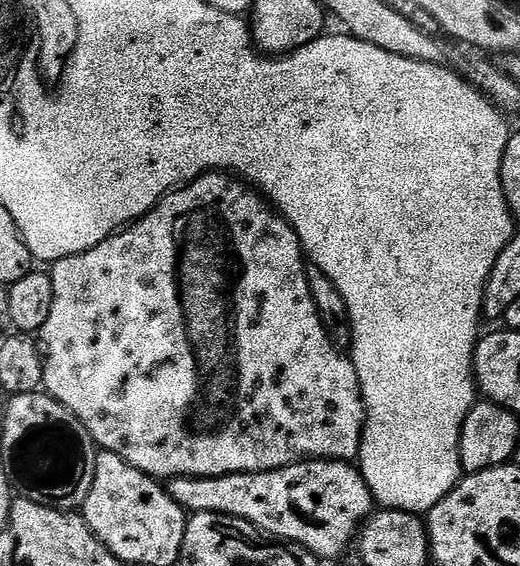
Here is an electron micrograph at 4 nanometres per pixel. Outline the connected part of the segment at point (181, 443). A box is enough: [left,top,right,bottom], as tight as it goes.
[39,172,365,480]

